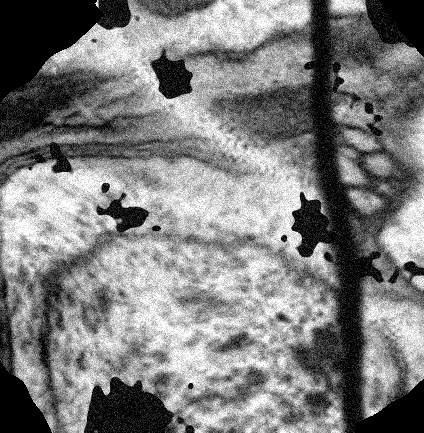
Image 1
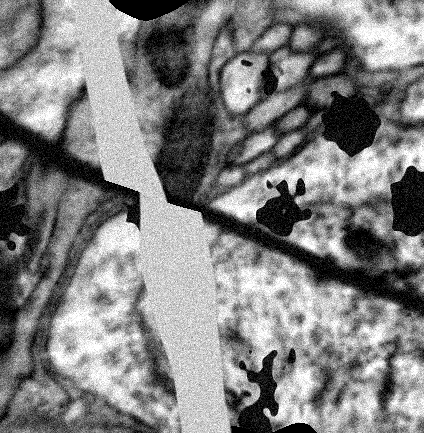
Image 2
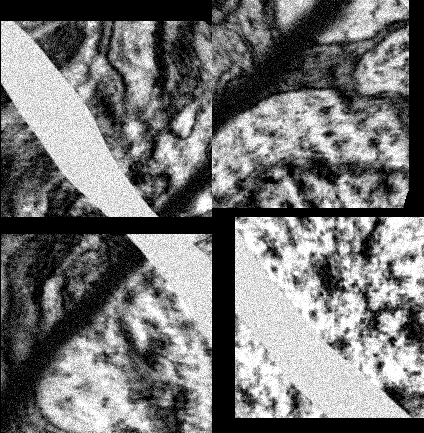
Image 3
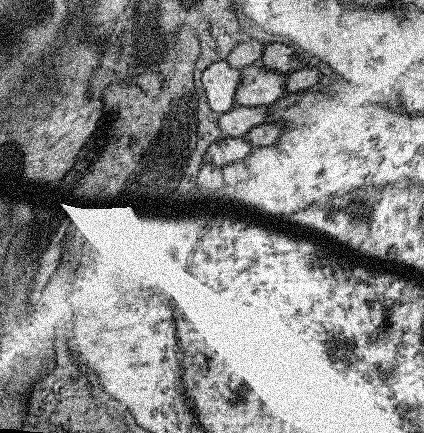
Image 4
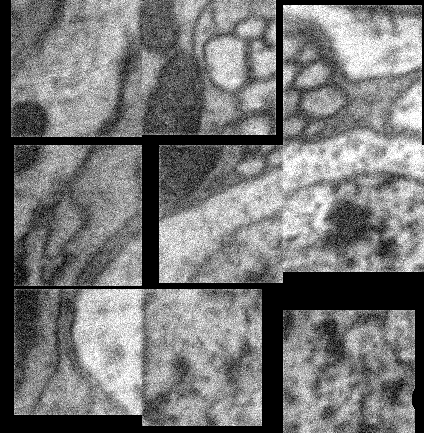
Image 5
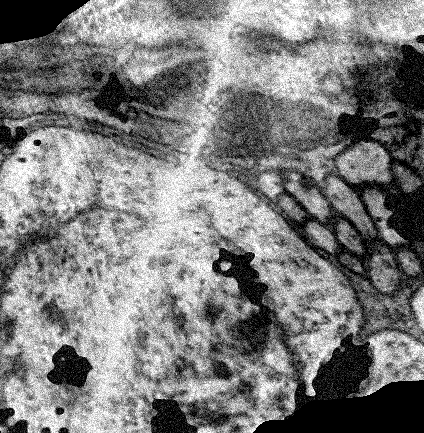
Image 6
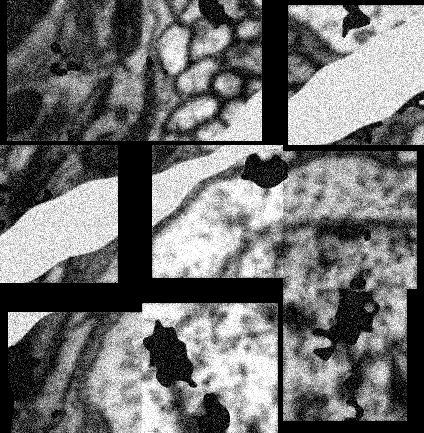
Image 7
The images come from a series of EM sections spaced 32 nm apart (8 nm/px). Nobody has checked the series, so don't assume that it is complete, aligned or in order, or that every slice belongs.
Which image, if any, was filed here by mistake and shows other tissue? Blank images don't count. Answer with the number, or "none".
none

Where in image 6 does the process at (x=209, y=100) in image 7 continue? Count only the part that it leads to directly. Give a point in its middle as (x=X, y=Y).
(x=303, y=191)

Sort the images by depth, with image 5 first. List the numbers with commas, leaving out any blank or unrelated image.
5, 1, 2, 6, 4, 7, 3

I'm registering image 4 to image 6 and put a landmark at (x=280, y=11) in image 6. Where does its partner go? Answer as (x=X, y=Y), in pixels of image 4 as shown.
(x=60, y=144)

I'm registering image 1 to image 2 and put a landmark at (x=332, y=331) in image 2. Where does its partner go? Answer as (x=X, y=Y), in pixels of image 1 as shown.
(x=180, y=387)

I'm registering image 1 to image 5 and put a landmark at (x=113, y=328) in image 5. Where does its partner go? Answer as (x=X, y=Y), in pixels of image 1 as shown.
(x=46, y=194)

